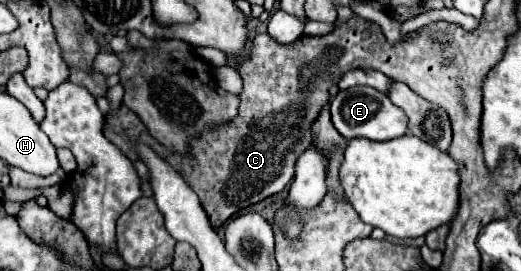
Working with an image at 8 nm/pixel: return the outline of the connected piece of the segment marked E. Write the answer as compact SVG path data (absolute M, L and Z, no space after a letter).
M354 86L348 90L340 90L336 94L336 98L330 102L330 110L332 110L332 122L334 122L336 130L346 140L354 140L354 138L392 140L392 138L404 136L408 130L406 114L398 106L394 106L386 94L382 94L370 86Z

